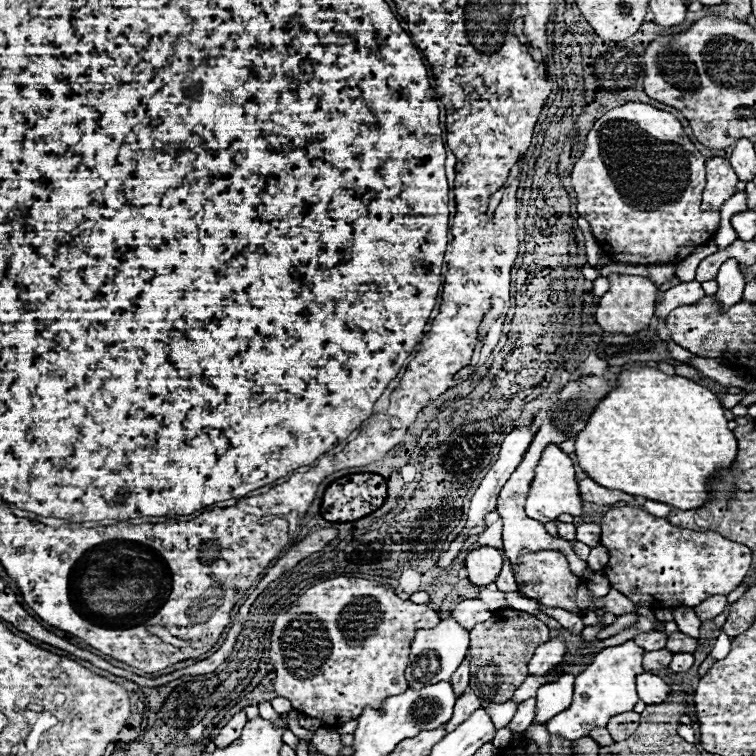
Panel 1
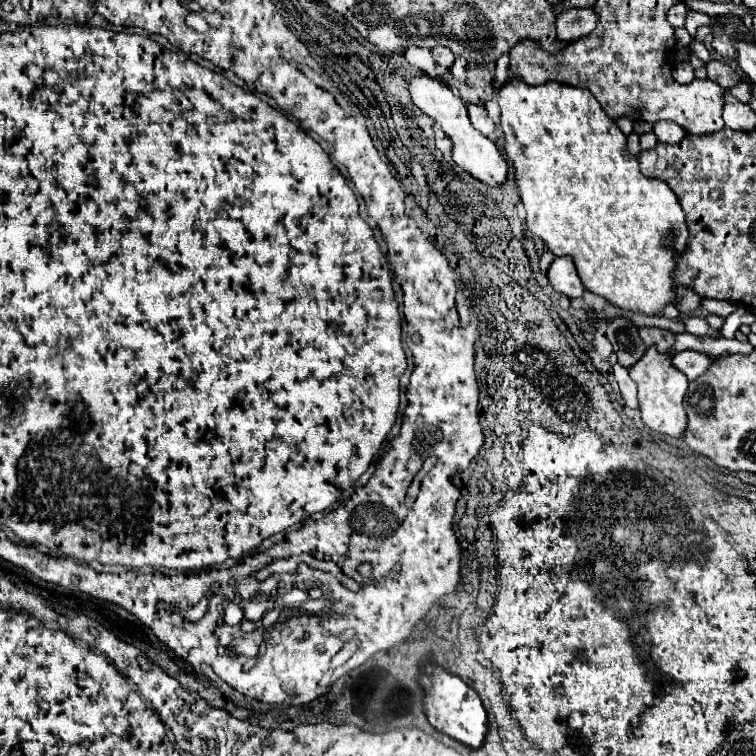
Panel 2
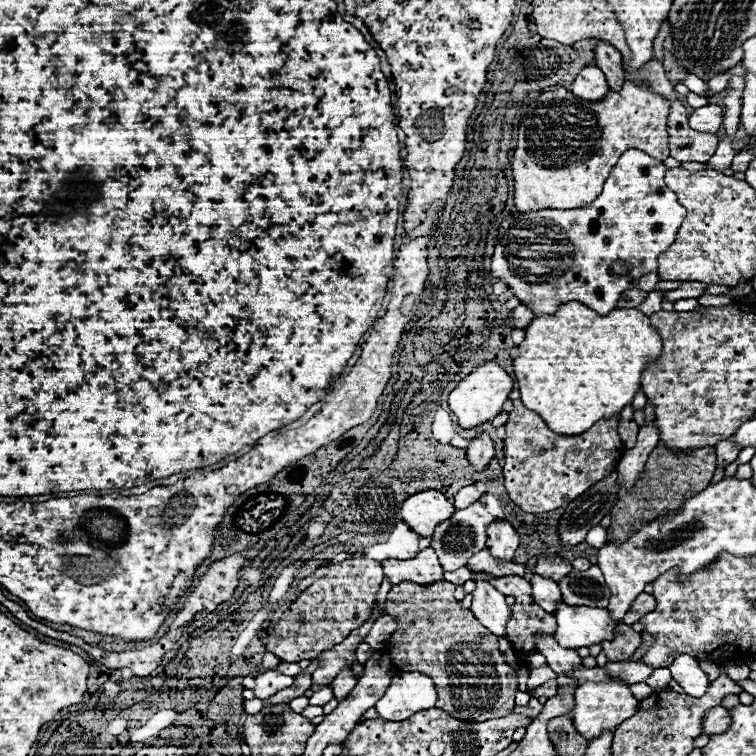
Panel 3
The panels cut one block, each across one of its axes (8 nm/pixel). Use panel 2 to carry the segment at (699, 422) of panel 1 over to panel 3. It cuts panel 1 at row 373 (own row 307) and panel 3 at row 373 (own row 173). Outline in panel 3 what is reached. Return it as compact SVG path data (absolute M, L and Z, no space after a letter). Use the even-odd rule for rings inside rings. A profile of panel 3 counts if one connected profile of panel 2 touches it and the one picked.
M580 302L562 304L554 314L538 316L526 326L526 338L518 346L518 356L512 362L520 386L520 400L528 410L542 416L550 430L576 436L592 428L596 420L620 414L632 402L640 388L642 370L660 356L660 348L660 334L638 308L614 308L606 316L600 316Z

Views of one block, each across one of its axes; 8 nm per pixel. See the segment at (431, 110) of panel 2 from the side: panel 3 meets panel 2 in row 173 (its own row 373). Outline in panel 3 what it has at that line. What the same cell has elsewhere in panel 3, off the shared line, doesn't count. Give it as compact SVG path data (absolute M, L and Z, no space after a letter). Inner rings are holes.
M486 360L484 364L474 366L472 372L458 382L458 386L448 396L448 406L456 414L462 428L474 428L478 424L490 422L502 410L502 404L508 400L512 388L514 380L506 374L506 370L494 360Z

